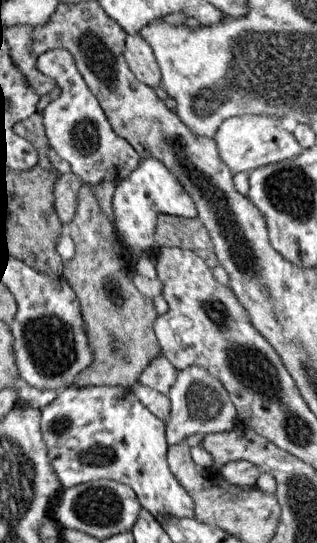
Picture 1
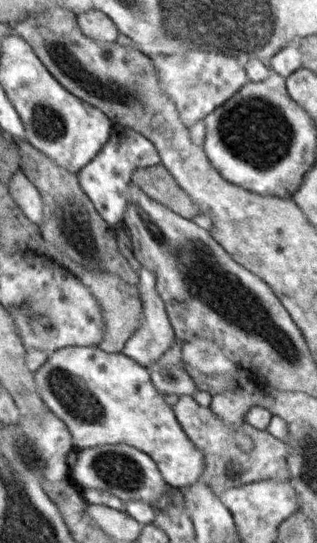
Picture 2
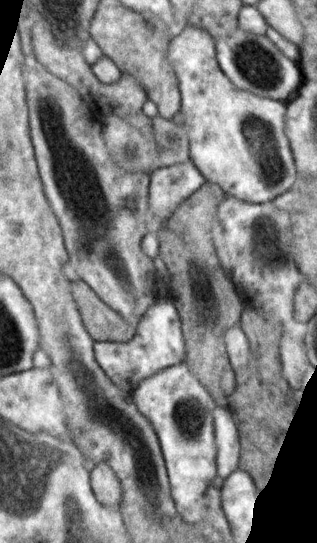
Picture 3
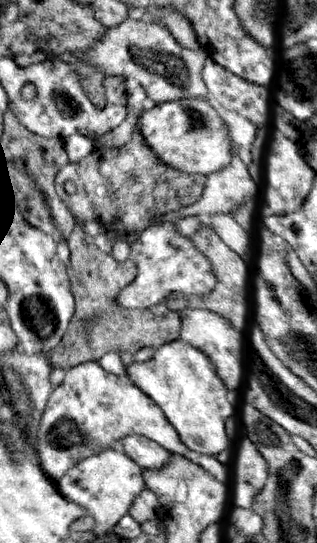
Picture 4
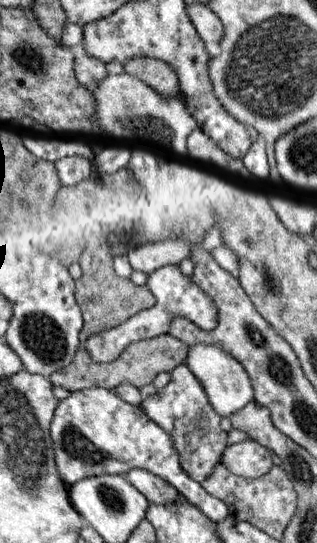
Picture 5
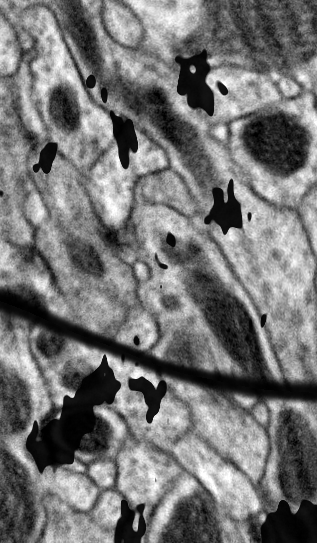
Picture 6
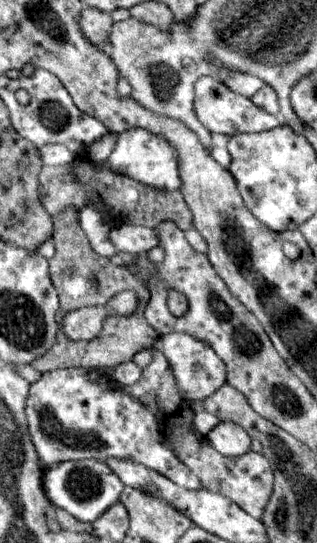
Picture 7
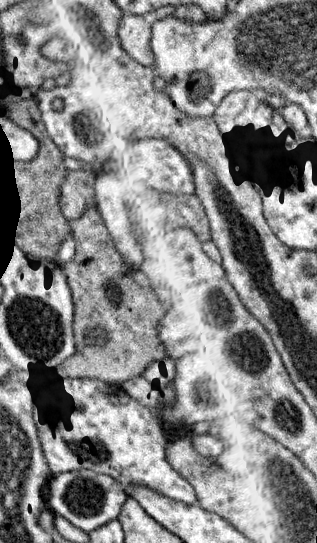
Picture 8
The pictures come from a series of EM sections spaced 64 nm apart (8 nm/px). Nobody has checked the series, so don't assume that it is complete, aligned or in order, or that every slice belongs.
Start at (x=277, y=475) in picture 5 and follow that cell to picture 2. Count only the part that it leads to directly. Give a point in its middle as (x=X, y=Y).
(x=224, y=466)

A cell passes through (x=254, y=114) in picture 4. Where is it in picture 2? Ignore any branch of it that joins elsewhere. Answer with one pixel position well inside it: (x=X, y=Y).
(x=198, y=82)

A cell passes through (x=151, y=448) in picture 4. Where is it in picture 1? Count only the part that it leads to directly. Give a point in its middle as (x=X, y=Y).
(x=198, y=542)

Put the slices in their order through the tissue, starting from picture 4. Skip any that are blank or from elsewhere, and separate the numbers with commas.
4, 5, 7, 8, 1, 6, 3, 2

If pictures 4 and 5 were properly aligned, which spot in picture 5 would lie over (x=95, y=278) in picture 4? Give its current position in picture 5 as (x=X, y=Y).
(x=107, y=308)

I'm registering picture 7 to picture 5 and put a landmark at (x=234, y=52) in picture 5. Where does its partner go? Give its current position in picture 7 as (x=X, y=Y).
(x=235, y=4)

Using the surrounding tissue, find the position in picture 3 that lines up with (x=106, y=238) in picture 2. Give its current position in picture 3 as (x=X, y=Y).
(x=180, y=292)

